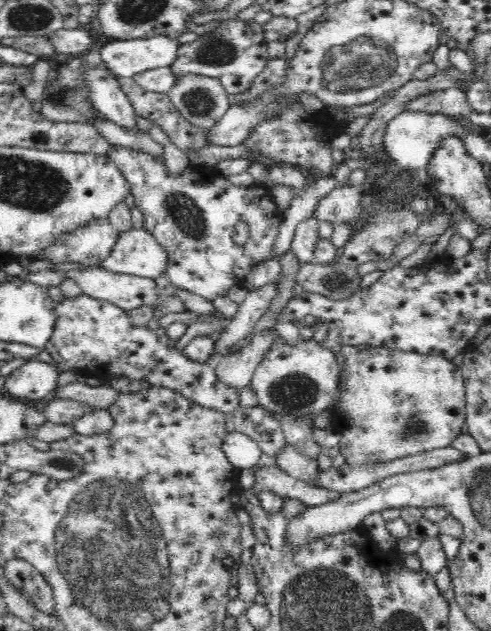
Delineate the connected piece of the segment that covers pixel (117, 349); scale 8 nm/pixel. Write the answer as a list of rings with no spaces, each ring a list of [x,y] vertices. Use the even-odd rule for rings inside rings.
[[[84,294],[76,298],[64,298],[56,303],[58,320],[49,342],[44,346],[52,359],[61,366],[90,368],[94,376],[125,374],[132,380],[147,379],[152,385],[174,389],[182,396],[198,401],[198,404],[221,409],[229,414],[238,406],[239,394],[216,380],[212,364],[197,364],[158,341],[151,326],[134,327],[128,321],[126,311],[103,300]]]

